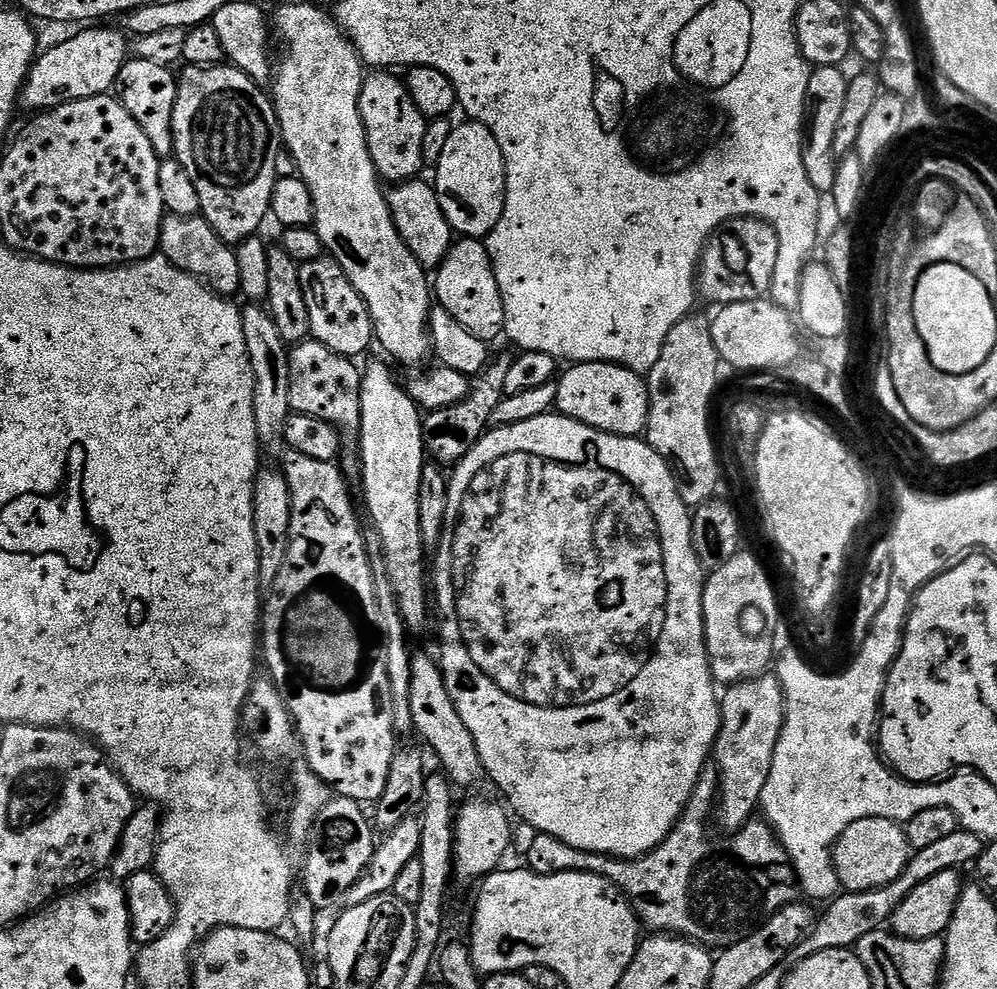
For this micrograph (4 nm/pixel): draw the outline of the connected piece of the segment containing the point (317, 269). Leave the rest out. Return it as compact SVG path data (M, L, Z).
M321 258L300 265L302 298L306 298L306 310L310 310L310 336L322 346L334 350L334 354L357 358L368 347L373 347L372 319L370 310L354 290L354 282L346 278L346 270L331 258Z

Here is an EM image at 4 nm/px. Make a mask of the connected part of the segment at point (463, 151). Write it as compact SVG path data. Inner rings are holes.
M475 122L457 123L452 129L442 158L434 166L434 187L442 214L446 214L453 233L464 238L487 238L502 218L506 198L506 162L498 138L486 126Z

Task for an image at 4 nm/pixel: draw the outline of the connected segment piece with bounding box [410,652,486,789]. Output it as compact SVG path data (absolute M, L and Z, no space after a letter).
M420 652L411 657L410 670L410 709L413 715L415 735L420 735L432 747L436 760L441 764L444 776L457 789L472 788L475 784L485 783L484 763L478 754L478 746L466 730L462 718L458 718L458 710L446 690L444 675L440 673L439 663L426 653Z

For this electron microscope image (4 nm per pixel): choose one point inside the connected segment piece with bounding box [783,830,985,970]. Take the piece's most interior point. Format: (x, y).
(851, 915)

